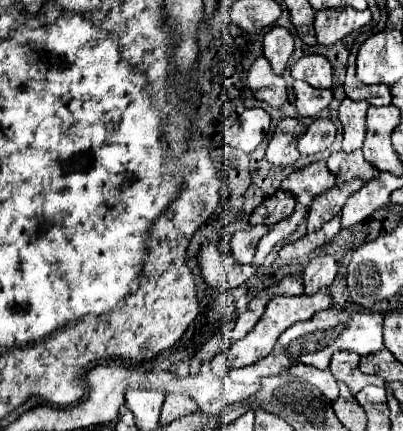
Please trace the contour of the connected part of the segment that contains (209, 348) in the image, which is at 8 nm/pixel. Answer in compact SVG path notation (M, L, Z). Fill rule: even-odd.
M222 326L222 328L202 346L202 350L200 350L198 354L194 354L194 358L190 360L190 374L192 374L192 376L200 372L200 366L202 366L204 362L212 360L216 354L220 354L222 350L230 348L232 342L236 342L236 340L232 340L232 336L230 336L232 330L238 330L238 328L230 328L230 330L224 332L224 326Z

